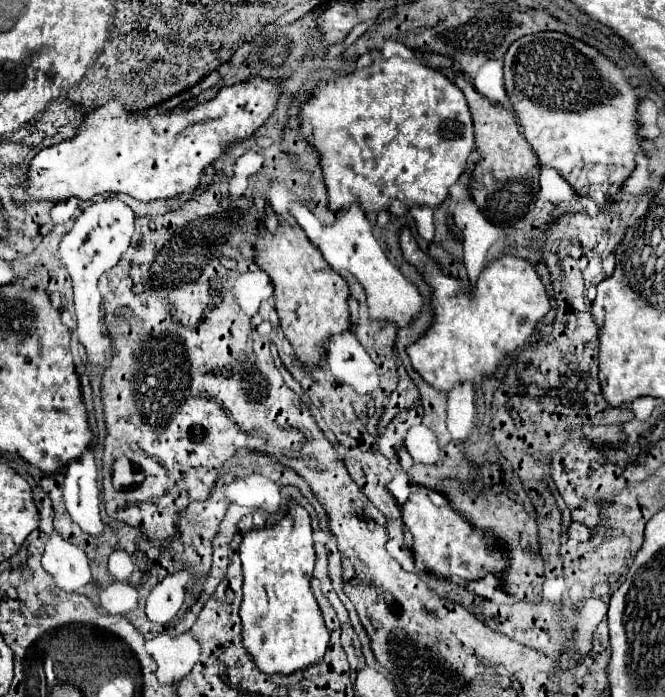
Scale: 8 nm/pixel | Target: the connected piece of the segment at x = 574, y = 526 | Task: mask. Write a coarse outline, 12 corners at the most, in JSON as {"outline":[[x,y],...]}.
{"outline":[[571,523],[567,535],[589,541],[591,531],[583,523]]}

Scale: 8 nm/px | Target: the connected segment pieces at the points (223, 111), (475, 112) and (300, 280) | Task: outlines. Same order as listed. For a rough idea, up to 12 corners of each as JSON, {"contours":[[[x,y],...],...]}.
{"contours":[[[273,79],[141,117],[113,101],[39,151],[15,203],[193,193],[273,113]],[[421,53],[467,97],[479,159],[471,197],[497,227],[525,217],[539,159],[515,117],[445,55]],[[299,225],[253,245],[297,359],[351,329],[349,287]]]}

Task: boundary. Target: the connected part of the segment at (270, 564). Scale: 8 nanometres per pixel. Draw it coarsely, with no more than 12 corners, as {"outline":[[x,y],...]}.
{"outline":[[309,513],[245,533],[241,643],[259,671],[321,663]]}

